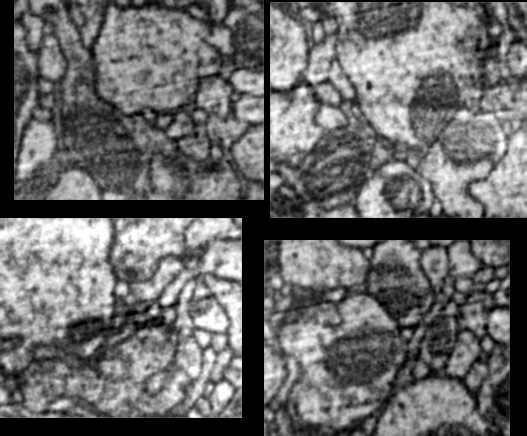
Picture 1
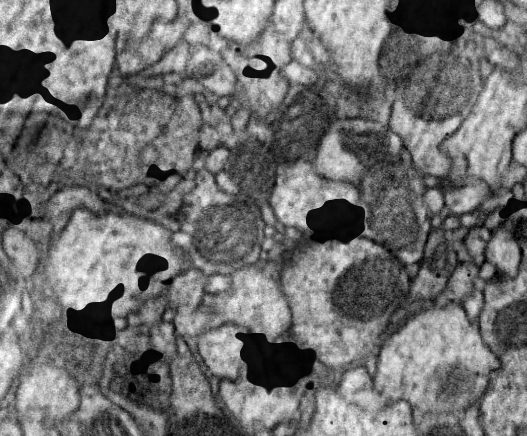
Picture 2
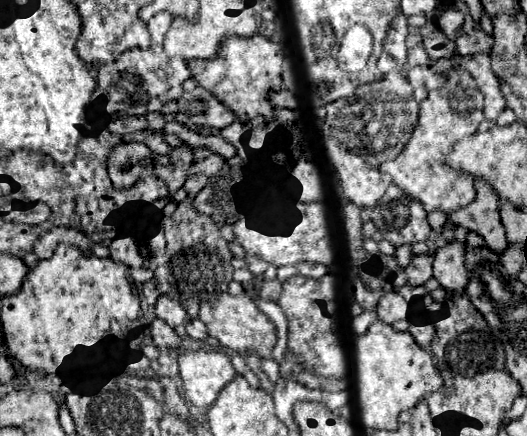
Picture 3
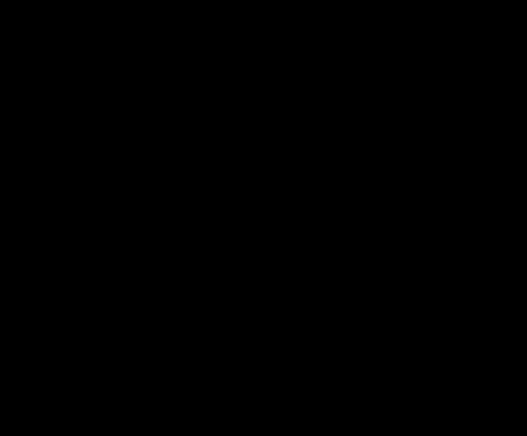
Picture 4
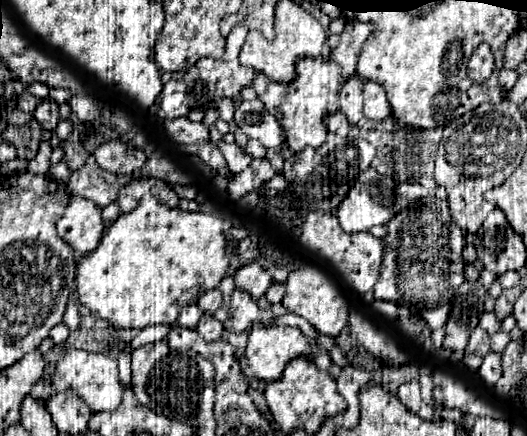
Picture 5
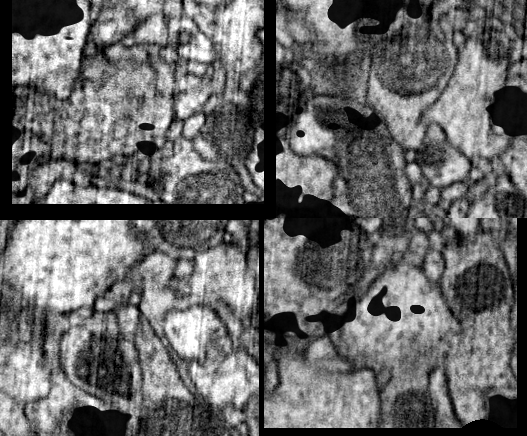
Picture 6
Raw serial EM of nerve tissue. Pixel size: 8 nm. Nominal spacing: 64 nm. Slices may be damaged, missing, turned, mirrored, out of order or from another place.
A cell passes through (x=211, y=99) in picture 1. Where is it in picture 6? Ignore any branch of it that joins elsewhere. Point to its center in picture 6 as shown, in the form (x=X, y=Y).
(x=160, y=268)

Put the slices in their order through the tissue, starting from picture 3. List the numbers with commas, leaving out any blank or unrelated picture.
3, 5, 6, 2, 1

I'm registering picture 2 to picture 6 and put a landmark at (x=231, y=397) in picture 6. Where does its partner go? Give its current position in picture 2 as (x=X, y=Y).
(x=262, y=415)

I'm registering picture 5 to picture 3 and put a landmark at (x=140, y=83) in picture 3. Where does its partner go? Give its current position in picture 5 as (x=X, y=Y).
(x=209, y=90)

